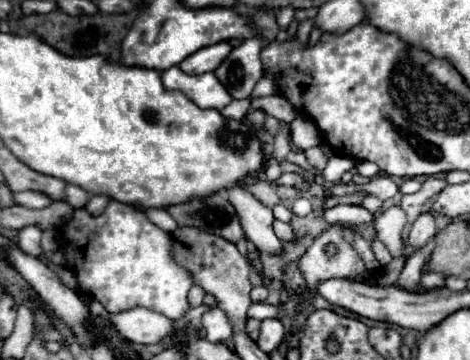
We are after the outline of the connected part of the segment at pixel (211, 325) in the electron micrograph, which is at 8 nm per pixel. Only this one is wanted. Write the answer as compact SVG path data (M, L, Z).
M217 307L213 309L207 309L207 313L203 315L203 323L201 323L203 331L205 331L205 337L213 343L221 343L221 341L227 341L233 331L231 331L231 325L225 317L225 313Z

